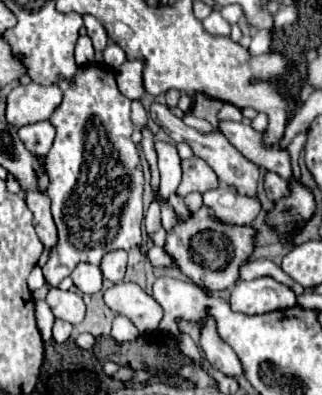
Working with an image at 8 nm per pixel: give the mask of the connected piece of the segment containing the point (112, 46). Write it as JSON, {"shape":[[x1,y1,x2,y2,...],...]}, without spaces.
{"shape":[[109,43,109,45,103,49,103,61,105,61,107,67,119,69,119,67,125,63,125,53,123,53,123,49,121,49,117,43]]}

